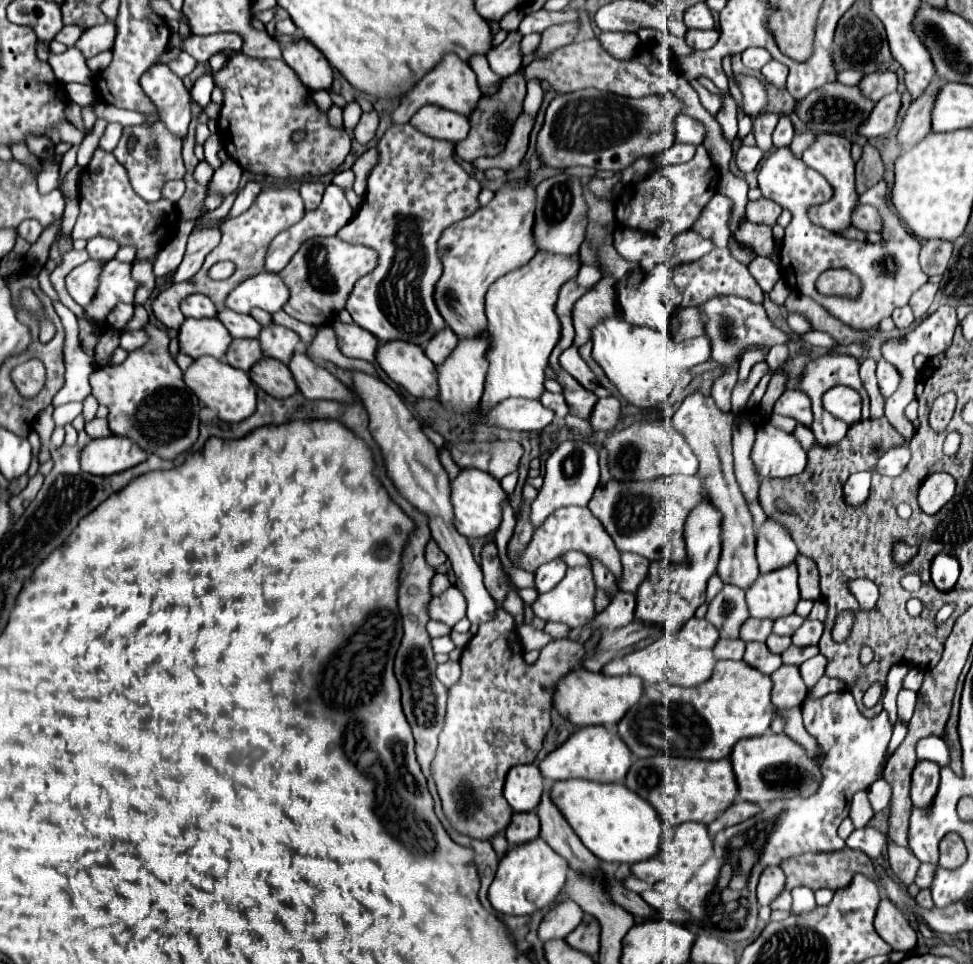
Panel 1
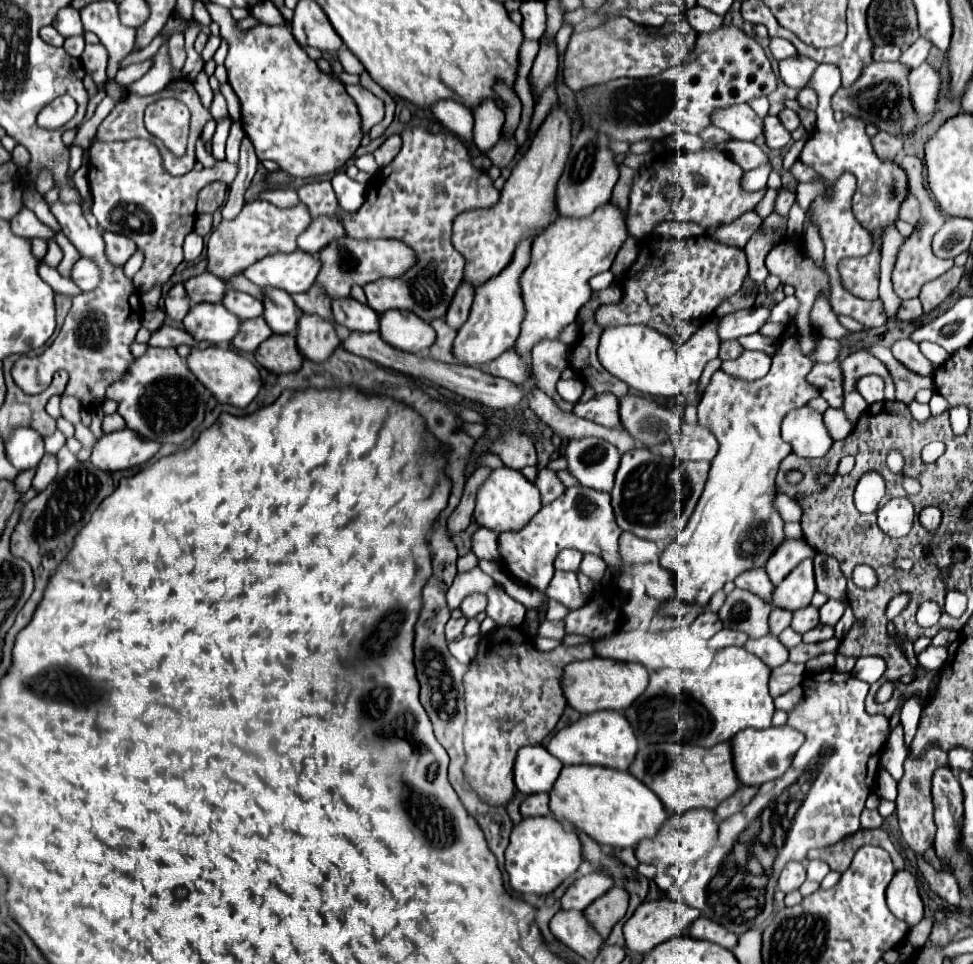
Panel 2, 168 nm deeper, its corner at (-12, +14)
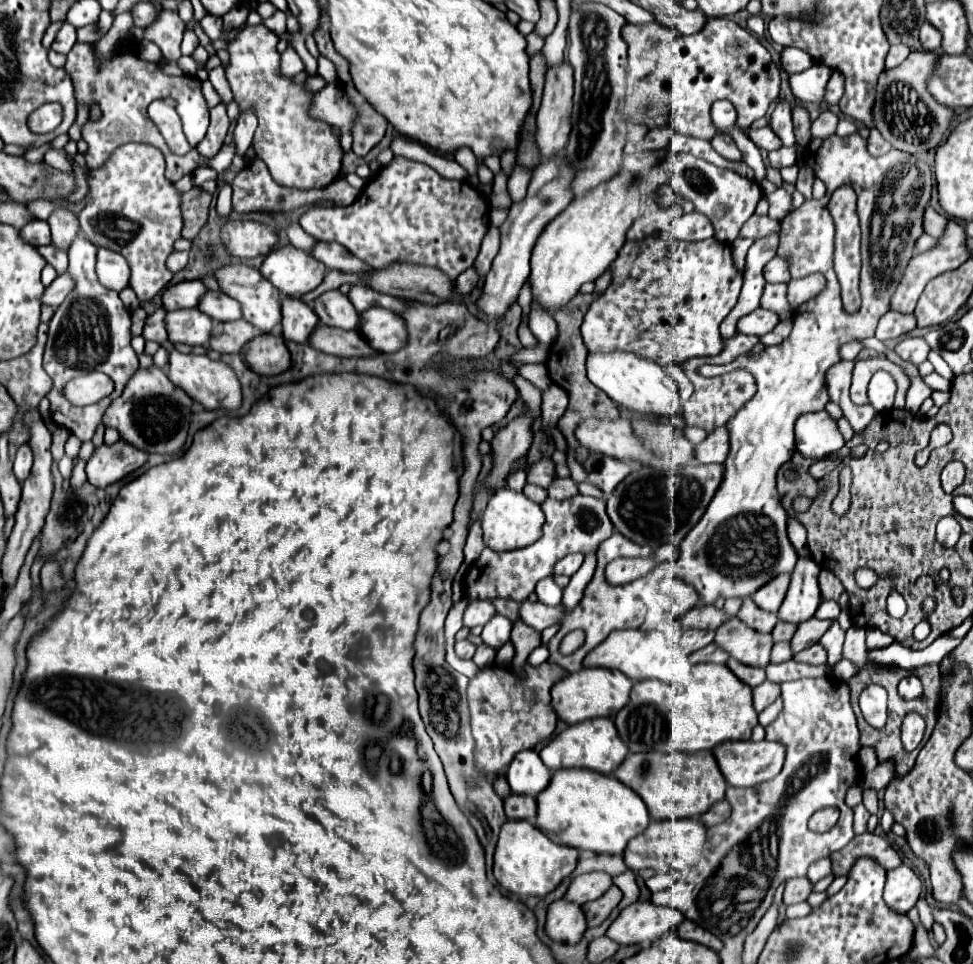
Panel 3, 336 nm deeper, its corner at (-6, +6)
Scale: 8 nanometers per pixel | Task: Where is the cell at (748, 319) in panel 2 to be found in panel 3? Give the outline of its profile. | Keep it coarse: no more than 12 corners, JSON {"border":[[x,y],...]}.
{"border":[[756,308],[738,320],[738,332],[764,336],[778,324],[778,314]]}

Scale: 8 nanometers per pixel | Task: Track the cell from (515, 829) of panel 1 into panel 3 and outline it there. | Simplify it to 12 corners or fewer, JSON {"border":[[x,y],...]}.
{"border":[[524,794],[504,798],[510,820],[536,820],[536,798]]}

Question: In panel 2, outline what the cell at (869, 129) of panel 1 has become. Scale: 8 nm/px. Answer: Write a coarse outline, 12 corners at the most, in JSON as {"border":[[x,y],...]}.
{"border":[[930,64],[910,72],[910,102],[924,124],[932,118],[940,76]]}

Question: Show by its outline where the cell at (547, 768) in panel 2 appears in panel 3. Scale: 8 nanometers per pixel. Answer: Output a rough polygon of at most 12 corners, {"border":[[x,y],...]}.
{"border":[[534,750],[506,770],[514,794],[538,796],[552,772]]}

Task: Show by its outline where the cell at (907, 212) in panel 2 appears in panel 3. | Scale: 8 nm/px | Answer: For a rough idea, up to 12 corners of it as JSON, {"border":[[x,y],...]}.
{"border":[[932,206],[924,212],[924,230],[940,238],[950,216],[936,212]]}

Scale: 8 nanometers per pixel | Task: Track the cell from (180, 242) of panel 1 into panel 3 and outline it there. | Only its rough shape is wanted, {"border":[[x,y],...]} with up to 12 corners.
{"border":[[172,252],[166,260],[170,272],[188,264],[188,252]]}

